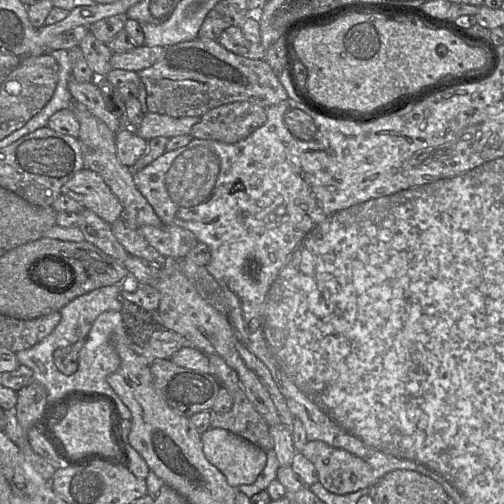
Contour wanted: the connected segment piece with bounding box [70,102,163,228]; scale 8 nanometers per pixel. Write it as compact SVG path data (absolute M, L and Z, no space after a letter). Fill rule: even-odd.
M74 102L70 109L80 125L78 140L81 144L84 168L90 169L102 177L123 206L123 218L125 218L130 225L135 228L146 225L162 227L163 223L161 219L136 187L133 180L133 172L130 168L119 162L116 153L115 134L103 121L91 114L84 105Z

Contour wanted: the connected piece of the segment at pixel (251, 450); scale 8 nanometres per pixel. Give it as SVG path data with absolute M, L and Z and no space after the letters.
M209 428L201 434L203 453L232 487L252 484L266 465L266 451L222 428Z

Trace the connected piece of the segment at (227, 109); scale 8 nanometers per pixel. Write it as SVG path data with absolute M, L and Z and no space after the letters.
M235 101L204 113L199 122L192 126L190 134L198 139L236 143L266 121L266 107L248 101Z

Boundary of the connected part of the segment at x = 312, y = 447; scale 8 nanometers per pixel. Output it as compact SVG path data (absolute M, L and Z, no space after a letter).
M307 441L301 453L315 466L318 480L331 493L346 495L375 485L375 473L363 459L323 441Z

